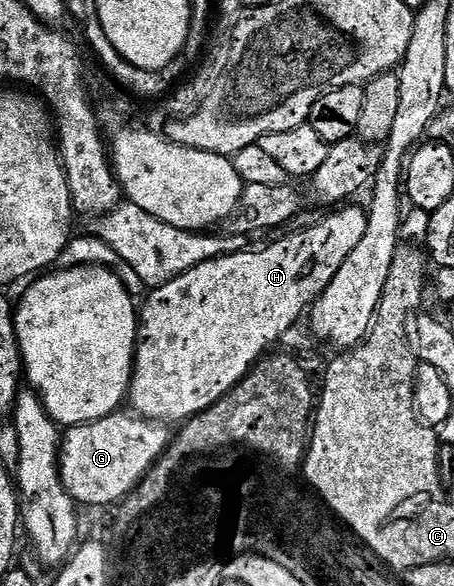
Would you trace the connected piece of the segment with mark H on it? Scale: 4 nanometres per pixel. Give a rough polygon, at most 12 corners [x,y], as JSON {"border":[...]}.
{"border":[[343,205],[148,290],[129,403],[229,394],[365,237]]}

